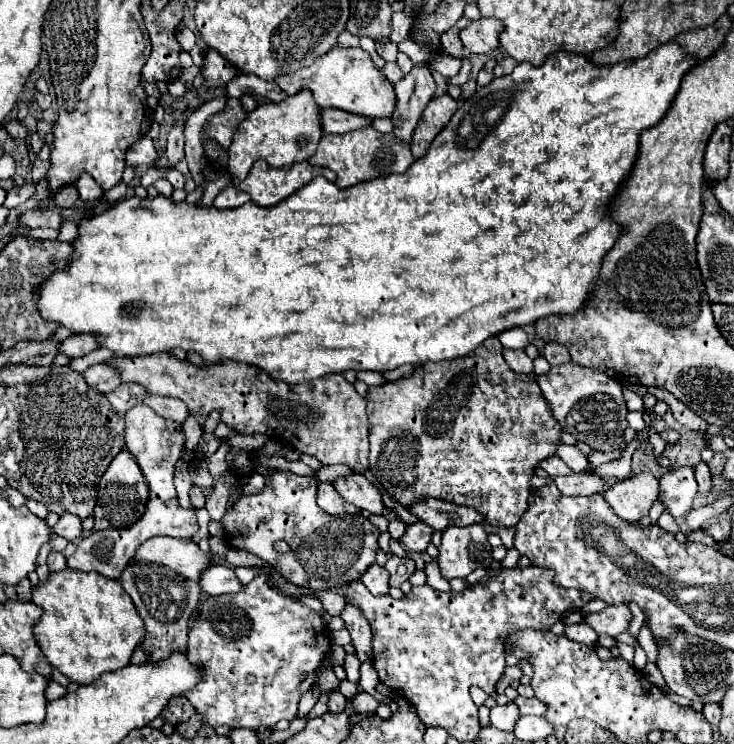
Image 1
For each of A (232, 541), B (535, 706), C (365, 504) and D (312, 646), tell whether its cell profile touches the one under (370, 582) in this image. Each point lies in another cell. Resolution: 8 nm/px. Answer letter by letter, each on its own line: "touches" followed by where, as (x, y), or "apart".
A: touches (366, 570)
B: apart
C: apart
D: apart

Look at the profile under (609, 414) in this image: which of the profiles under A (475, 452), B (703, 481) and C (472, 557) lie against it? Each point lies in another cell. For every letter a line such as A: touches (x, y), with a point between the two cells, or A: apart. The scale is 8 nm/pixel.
A: touches (546, 402)
B: apart
C: apart

